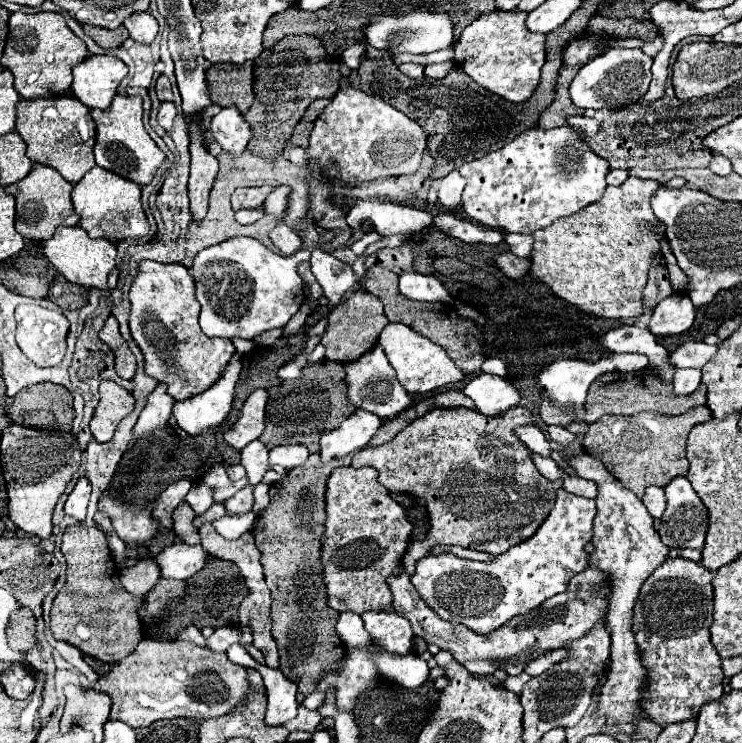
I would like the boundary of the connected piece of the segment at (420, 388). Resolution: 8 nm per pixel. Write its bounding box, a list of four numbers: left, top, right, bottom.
[378,323,464,393]

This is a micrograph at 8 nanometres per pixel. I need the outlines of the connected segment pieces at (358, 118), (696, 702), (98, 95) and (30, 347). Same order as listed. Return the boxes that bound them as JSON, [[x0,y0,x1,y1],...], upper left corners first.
[[308,87,428,187],[632,559,724,725],[72,55,128,109],[16,305,68,367]]

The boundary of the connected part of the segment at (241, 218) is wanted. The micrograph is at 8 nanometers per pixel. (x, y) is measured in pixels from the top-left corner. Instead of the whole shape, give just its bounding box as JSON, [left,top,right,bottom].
[236,209,264,225]

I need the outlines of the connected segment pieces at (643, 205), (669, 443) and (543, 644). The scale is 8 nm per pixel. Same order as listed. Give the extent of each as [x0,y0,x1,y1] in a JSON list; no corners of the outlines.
[[529,177,666,319],[584,407,712,497],[390,567,608,675]]

